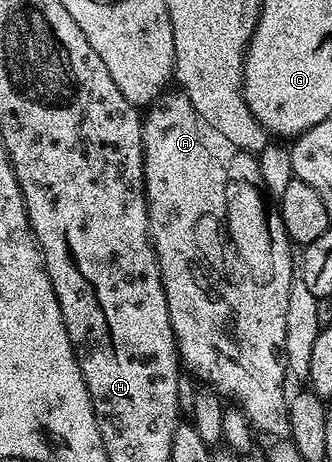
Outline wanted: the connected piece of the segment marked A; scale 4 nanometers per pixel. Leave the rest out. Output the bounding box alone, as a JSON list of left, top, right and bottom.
[142,90,294,438]

